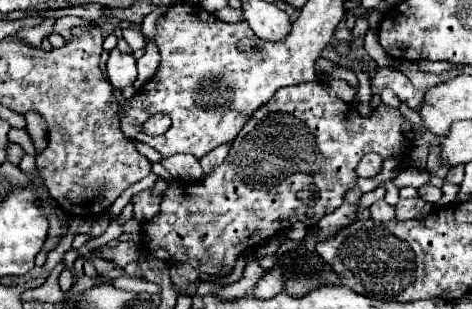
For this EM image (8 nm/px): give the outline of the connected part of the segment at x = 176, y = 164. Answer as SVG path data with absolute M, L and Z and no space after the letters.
M183 154L181 158L163 158L161 164L171 172L173 180L177 182L197 182L203 178L203 170L199 160L195 160L193 156Z

